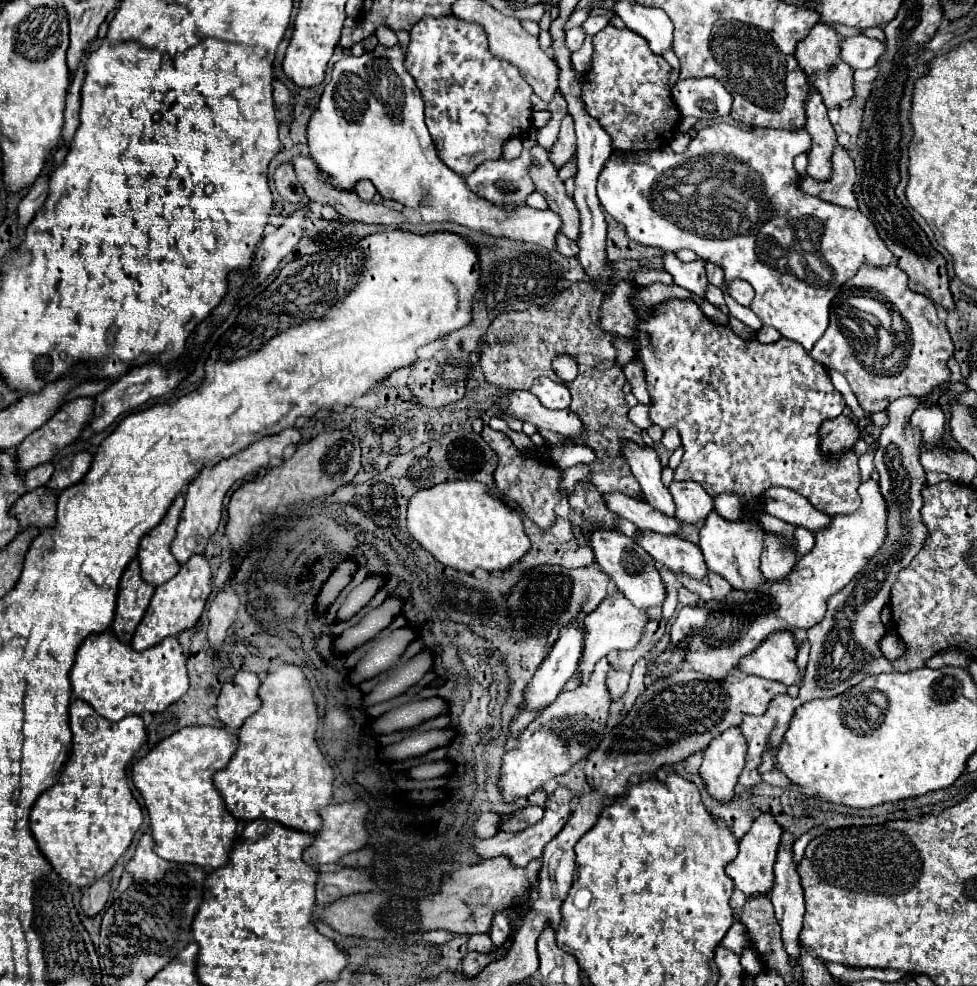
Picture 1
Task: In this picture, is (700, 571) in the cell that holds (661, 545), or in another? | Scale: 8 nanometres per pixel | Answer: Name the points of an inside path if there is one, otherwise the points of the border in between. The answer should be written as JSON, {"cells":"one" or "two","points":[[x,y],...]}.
{"cells":"one","points":[[688,548]]}

